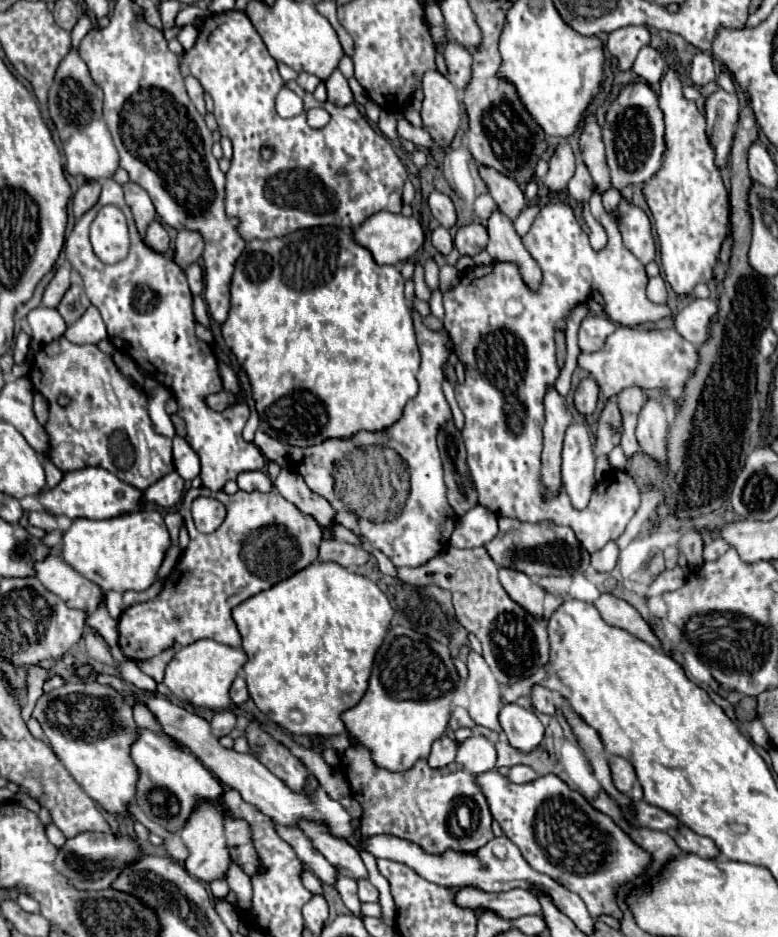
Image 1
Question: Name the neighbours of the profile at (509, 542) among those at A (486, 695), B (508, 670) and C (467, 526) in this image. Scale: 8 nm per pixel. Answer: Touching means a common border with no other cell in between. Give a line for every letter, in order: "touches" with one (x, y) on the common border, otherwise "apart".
A: apart
B: touches (490, 557)
C: touches (497, 532)

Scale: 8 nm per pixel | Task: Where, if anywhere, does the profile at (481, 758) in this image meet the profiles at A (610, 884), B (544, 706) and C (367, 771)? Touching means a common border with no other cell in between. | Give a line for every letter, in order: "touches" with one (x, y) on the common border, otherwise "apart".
A: touches (484, 771)
B: apart
C: touches (467, 771)

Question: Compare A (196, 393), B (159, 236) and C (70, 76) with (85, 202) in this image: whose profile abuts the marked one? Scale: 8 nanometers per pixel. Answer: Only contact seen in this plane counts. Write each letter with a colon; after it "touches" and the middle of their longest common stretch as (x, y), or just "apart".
A: touches (95, 202)
B: apart
C: touches (89, 179)

